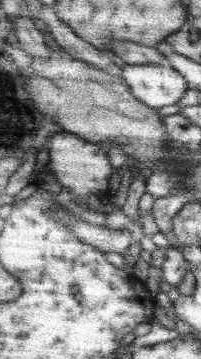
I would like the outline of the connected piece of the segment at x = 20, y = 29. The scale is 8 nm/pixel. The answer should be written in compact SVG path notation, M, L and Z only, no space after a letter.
M17 16L17 38L21 42L21 50L27 52L33 60L43 60L49 62L53 52L49 50L45 36L41 30L37 30L33 18L29 16Z

